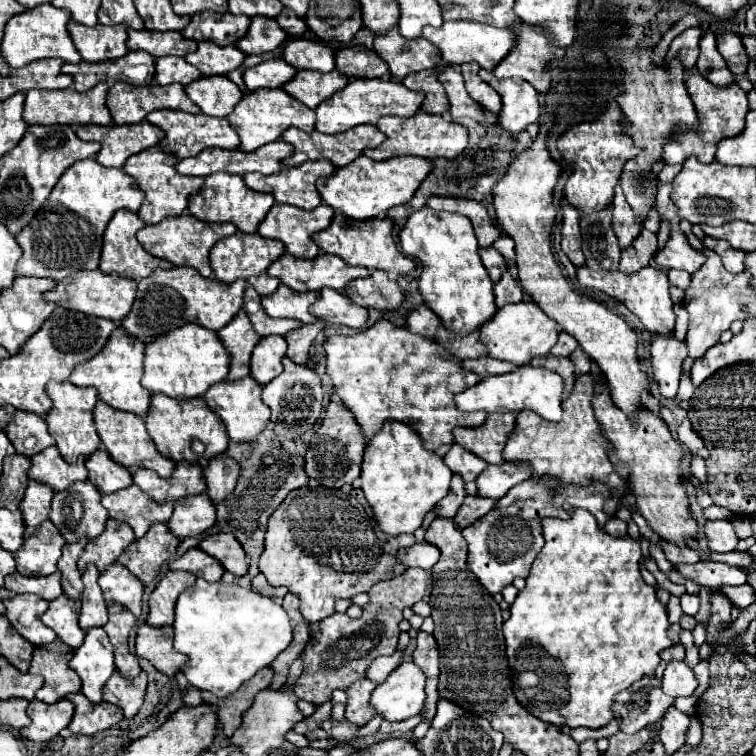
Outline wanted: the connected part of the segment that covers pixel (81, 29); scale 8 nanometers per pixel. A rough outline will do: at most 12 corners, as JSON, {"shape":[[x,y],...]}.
{"shape":[[68,24],[82,60],[128,54],[126,26]]}

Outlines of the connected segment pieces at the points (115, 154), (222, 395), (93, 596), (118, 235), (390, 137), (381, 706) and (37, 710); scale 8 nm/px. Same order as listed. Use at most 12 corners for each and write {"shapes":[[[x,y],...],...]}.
{"shapes":[[[86,124],[80,140],[100,142],[96,160],[122,168],[164,138],[158,126]],[[252,378],[204,394],[230,440],[254,442],[270,420]],[[88,564],[82,574],[84,592],[80,628],[102,626],[108,622],[108,606],[98,586],[100,572]],[[130,210],[108,222],[100,256],[104,274],[142,280],[172,270],[136,240],[144,222]],[[444,116],[380,118],[386,140],[364,150],[394,156],[458,158],[468,130]],[[404,660],[370,702],[400,722],[422,712],[426,674]],[[68,700],[28,706],[32,724],[20,736],[48,742],[70,724],[74,706]]]}

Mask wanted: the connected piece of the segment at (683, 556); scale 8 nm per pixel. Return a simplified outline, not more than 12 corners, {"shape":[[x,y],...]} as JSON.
{"shape":[[664,542],[666,558],[674,566],[698,562],[698,554],[686,546]]}

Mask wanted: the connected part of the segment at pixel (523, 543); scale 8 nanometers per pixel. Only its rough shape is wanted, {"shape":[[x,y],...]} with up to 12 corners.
{"shape":[[528,478],[462,530],[490,594],[528,576],[542,518],[610,520],[602,482]]}

